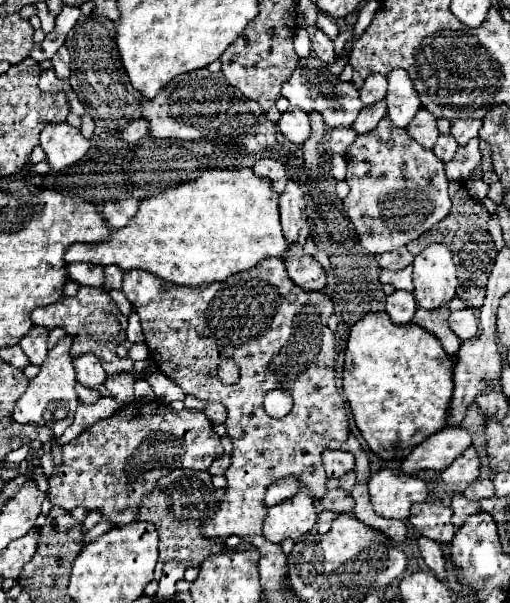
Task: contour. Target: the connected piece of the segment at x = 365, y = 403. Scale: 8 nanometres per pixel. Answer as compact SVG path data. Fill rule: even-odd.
M380 311L364 315L352 325L346 345L342 387L352 409L356 427L366 439L368 447L380 459L404 459L418 443L434 435L438 429L444 429L448 401L454 391L452 371L454 359L450 359L446 351L442 351L442 345L438 343L438 339L434 339L434 335L426 335L426 331L422 331L422 327L414 323L394 325L390 317L384 311Z

